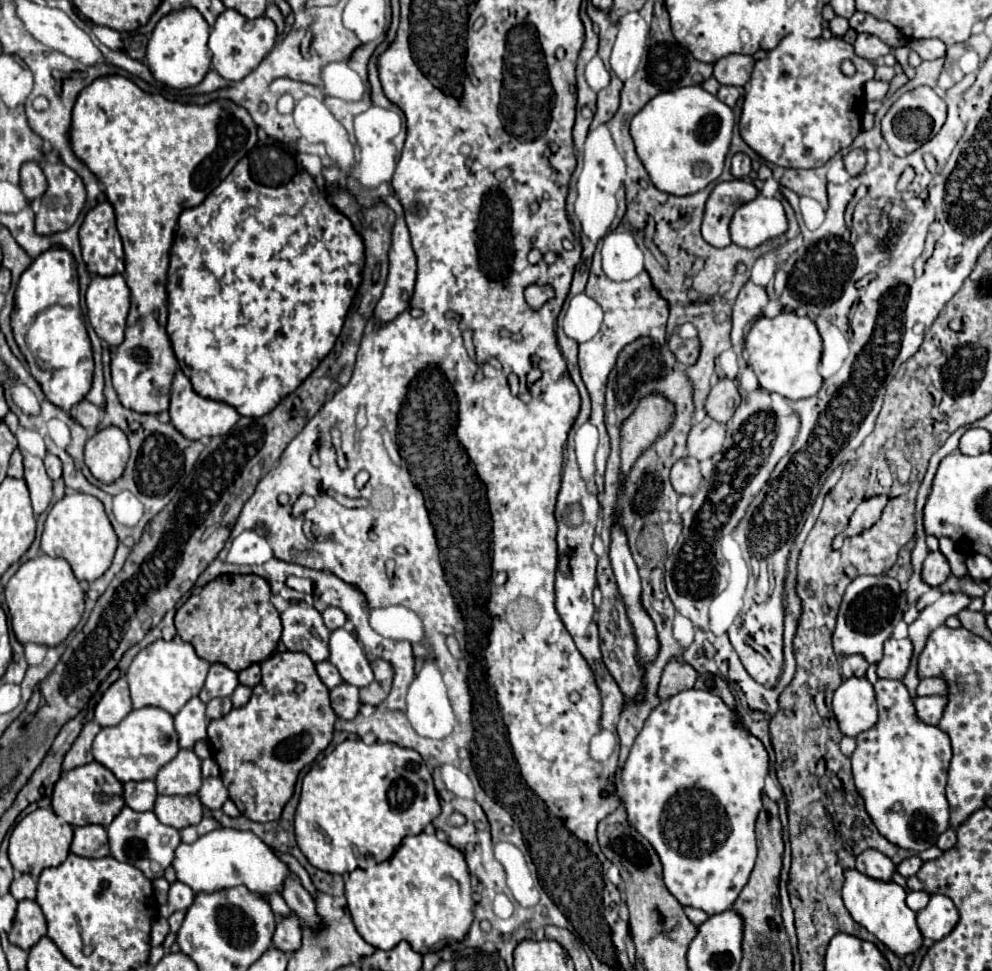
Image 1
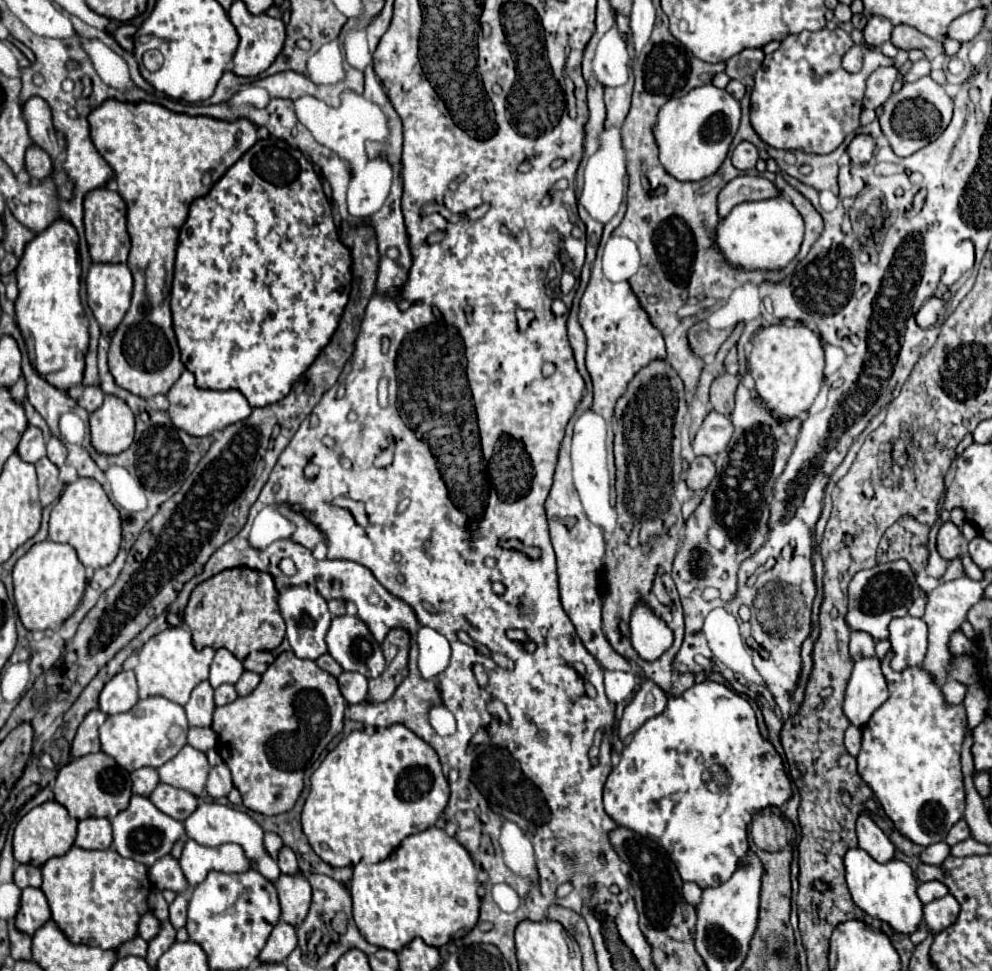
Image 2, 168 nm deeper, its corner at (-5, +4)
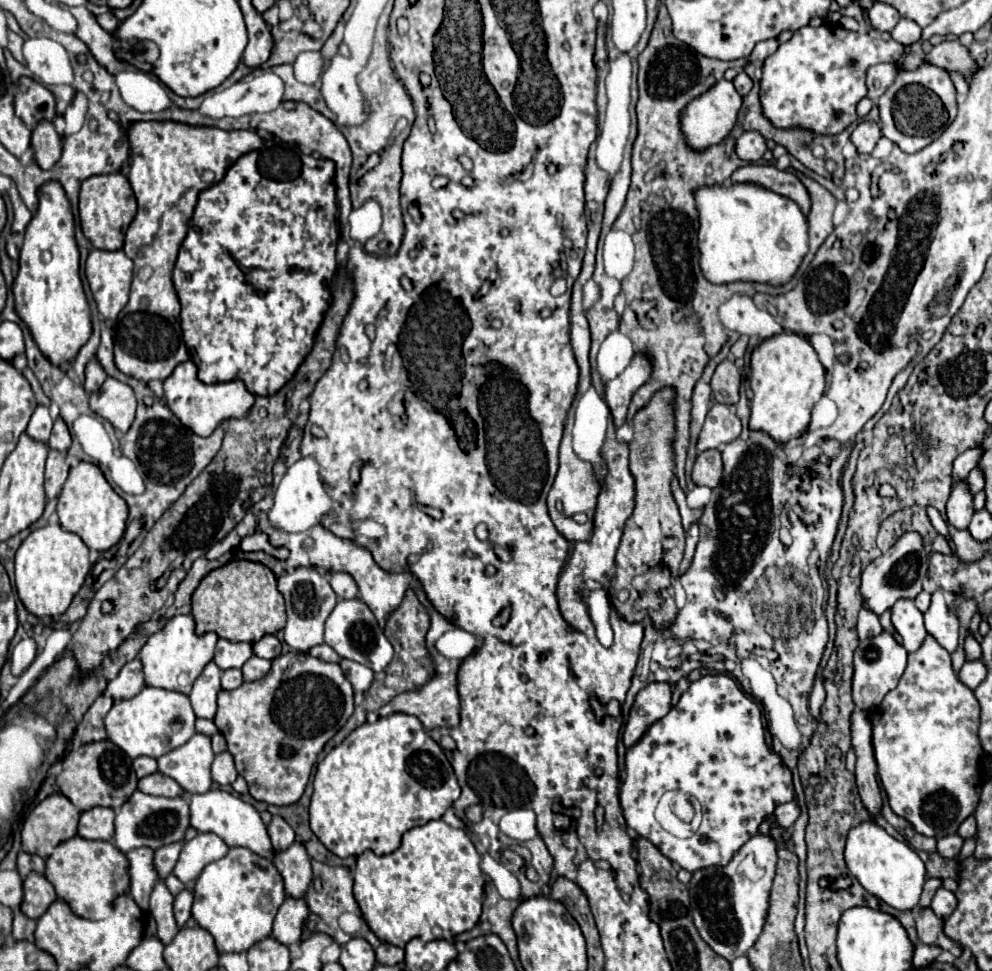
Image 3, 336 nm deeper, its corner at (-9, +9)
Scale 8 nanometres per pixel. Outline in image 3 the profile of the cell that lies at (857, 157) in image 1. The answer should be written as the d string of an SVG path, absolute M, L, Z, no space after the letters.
M860 122L860 124L854 128L850 140L852 140L852 144L856 146L858 154L870 154L870 152L874 150L874 146L878 144L880 136L882 136L882 134L880 134L880 128L878 128L876 122Z

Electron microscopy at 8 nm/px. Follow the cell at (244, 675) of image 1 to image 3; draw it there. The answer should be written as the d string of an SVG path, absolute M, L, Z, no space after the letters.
M264 636L262 640L252 644L254 654L264 658L264 660L274 660L276 656L280 656L280 648L282 648L282 644L276 636Z

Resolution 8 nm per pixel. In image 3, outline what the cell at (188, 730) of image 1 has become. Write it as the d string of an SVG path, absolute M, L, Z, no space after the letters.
M210 662L204 672L196 678L194 688L190 692L190 702L198 718L214 718L216 714L216 696L222 690L220 688L220 676L222 670Z

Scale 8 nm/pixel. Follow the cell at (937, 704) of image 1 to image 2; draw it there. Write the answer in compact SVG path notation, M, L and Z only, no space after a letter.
M950 679L946 685L942 685L942 693L946 697L946 701L950 705L956 705L956 703L962 703L964 697L966 697L966 685L956 681L956 679Z

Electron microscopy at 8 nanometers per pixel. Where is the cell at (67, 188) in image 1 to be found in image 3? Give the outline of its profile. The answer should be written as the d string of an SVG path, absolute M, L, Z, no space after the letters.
M22 78L18 84L18 94L14 98L16 116L28 126L36 128L40 120L56 118L56 100L48 88L32 78Z

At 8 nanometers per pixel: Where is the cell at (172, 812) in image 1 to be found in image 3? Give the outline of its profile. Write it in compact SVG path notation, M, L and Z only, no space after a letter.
M156 772L150 774L142 780L138 780L138 790L144 794L154 794L154 796L166 796L166 798L176 798L176 796L186 796L184 788L180 788L180 784L176 784L176 780Z

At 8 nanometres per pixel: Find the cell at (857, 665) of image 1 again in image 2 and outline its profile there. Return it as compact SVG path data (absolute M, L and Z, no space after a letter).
M854 631L850 635L850 655L856 661L856 657L872 657L874 655L874 639L872 635L864 631Z

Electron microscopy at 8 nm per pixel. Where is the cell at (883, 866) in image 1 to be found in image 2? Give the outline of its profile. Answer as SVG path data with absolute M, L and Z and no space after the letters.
M868 811L860 813L856 821L856 831L858 831L858 847L868 851L870 857L876 857L876 861L890 861L894 857L896 847L884 835L884 831L874 823Z

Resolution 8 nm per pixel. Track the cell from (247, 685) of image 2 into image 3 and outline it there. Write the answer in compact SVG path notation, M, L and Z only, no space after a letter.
M252 656L244 666L242 666L242 674L244 674L244 682L254 682L260 680L268 674L270 670L270 660L262 660L258 656Z

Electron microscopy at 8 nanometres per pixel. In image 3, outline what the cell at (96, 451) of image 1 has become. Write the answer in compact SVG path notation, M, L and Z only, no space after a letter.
M108 378L102 384L100 392L90 394L90 408L98 416L106 418L118 432L124 434L128 432L134 420L136 396L128 384L116 378Z

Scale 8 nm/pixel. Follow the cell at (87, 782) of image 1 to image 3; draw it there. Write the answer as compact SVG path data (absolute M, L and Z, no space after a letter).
M108 740L92 742L92 744L78 744L62 762L64 770L56 778L60 792L78 808L90 810L94 806L106 806L118 810L124 800L130 800L132 792L136 790L138 778L132 768L132 758L128 758L116 744Z

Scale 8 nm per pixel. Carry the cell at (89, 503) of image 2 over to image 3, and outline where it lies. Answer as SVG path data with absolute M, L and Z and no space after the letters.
M80 462L70 470L70 476L58 496L58 510L60 526L66 532L74 532L82 538L82 542L90 550L106 552L114 548L126 528L126 518L128 518L128 506L126 502L112 490L112 486L106 482L104 474L100 472L98 466Z

